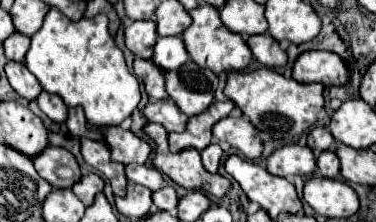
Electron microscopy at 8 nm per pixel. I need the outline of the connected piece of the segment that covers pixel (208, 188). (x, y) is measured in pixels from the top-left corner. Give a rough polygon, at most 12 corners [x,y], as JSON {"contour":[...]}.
{"contour":[[160,123],[144,131],[156,143],[152,165],[174,183],[224,197],[232,183],[204,169],[200,153],[168,151]]}

